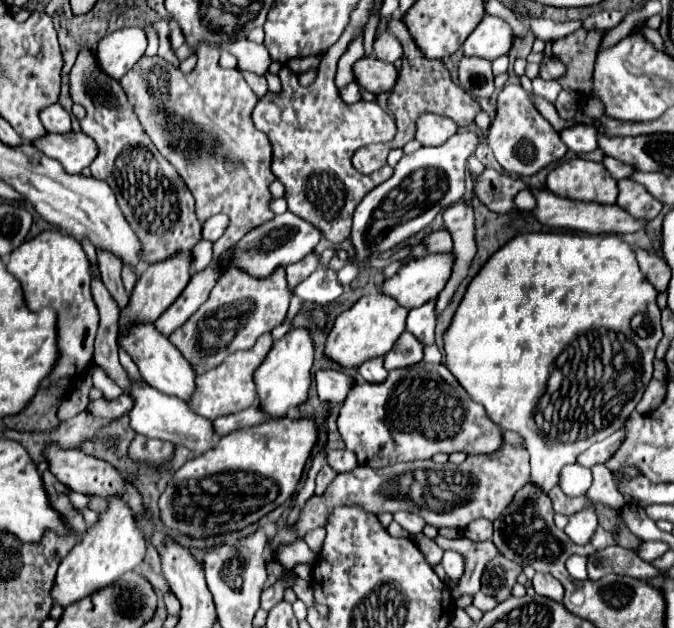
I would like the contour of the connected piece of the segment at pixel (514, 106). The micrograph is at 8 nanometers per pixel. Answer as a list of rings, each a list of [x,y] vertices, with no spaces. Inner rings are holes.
[[[507,84],[501,90],[487,144],[493,148],[493,154],[501,168],[517,176],[531,176],[551,160],[559,160],[559,134],[551,130],[551,124],[529,102],[525,90],[519,84]]]

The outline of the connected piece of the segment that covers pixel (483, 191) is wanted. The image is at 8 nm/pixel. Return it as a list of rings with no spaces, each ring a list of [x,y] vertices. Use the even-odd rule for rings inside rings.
[[[485,170],[481,176],[473,178],[473,182],[479,200],[499,214],[511,212],[515,208],[513,196],[523,188],[521,180],[507,174],[499,174],[495,170]]]

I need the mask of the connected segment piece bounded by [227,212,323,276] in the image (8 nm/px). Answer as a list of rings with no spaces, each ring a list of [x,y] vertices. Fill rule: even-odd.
[[[285,212],[281,216],[275,216],[271,222],[251,230],[233,248],[229,248],[227,254],[229,254],[231,266],[243,268],[245,272],[251,272],[251,276],[269,276],[277,266],[285,268],[301,260],[309,252],[313,252],[321,238],[323,234],[319,234],[319,230],[313,224],[309,224],[307,220],[301,220],[291,212]]]

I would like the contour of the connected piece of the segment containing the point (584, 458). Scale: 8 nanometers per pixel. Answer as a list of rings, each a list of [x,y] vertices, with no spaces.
[[[617,430],[613,436],[597,442],[597,444],[593,444],[587,452],[579,454],[577,464],[585,466],[585,468],[593,468],[595,464],[603,464],[607,458],[611,458],[615,454],[615,450],[619,448],[621,440],[623,440],[623,430]]]

